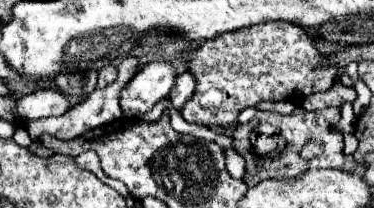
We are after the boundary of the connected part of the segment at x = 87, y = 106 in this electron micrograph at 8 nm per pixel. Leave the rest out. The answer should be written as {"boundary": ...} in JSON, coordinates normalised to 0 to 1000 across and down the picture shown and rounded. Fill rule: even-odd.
{"boundary":[[[329,274],[324,313],[318,313],[318,370],[313,370],[313,389],[307,389],[302,409],[281,418],[281,428],[254,428],[254,438],[249,438],[238,466],[227,466],[217,495],[195,505],[174,553],[163,553],[163,563],[131,563],[131,572],[120,572],[120,582],[72,582],[72,591],[67,591],[67,620],[78,630],[83,668],[94,678],[94,668],[110,659],[110,639],[131,639],[131,649],[147,649],[152,668],[190,678],[195,659],[211,659],[217,639],[227,639],[227,630],[238,630],[238,620],[249,620],[249,611],[259,611],[259,601],[281,601],[281,591],[291,591],[291,582],[318,572],[318,563],[324,563],[324,514],[318,514],[313,466],[318,466],[324,428],[350,389],[350,370],[366,351],[366,303],[372,303],[366,274]]]}

